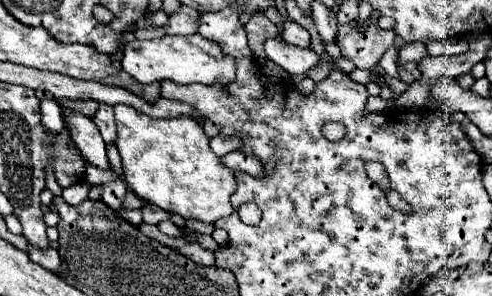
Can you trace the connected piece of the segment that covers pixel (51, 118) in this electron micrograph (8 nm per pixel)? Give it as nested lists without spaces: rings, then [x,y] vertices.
[[[43,99],[41,101],[41,123],[51,133],[61,133],[65,123],[61,119],[61,107],[55,99]]]

